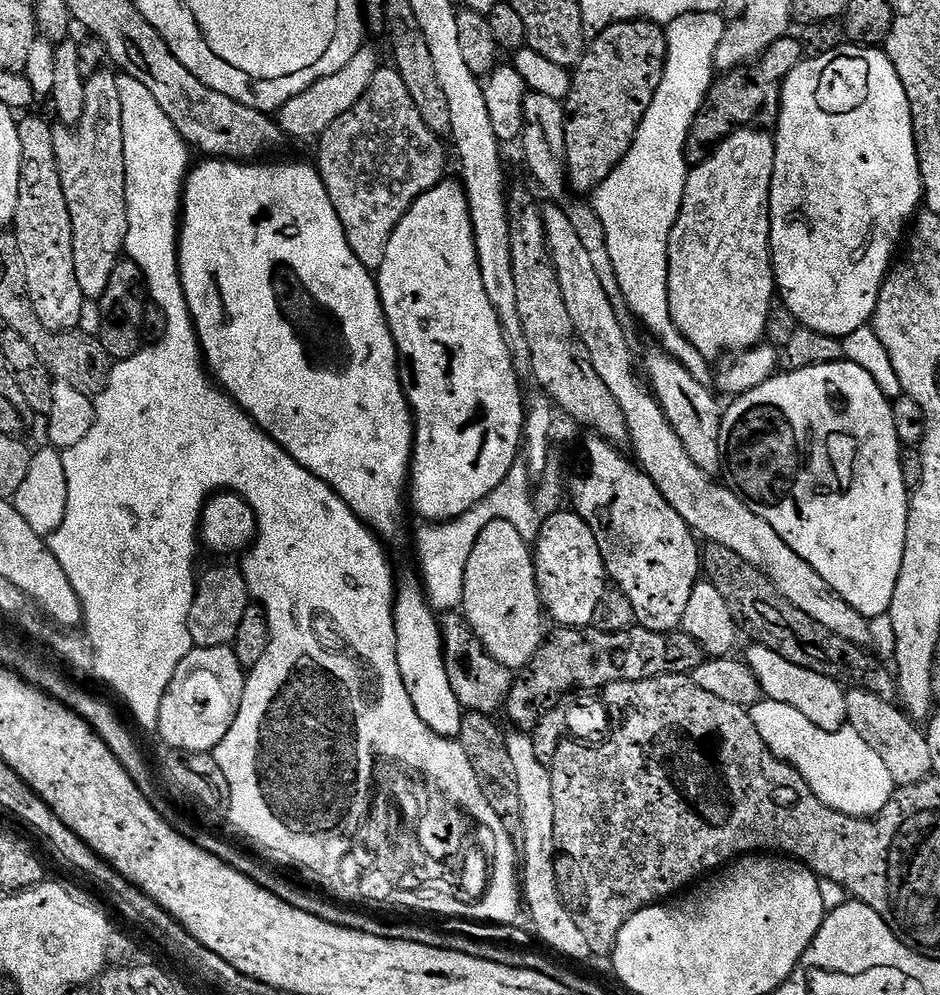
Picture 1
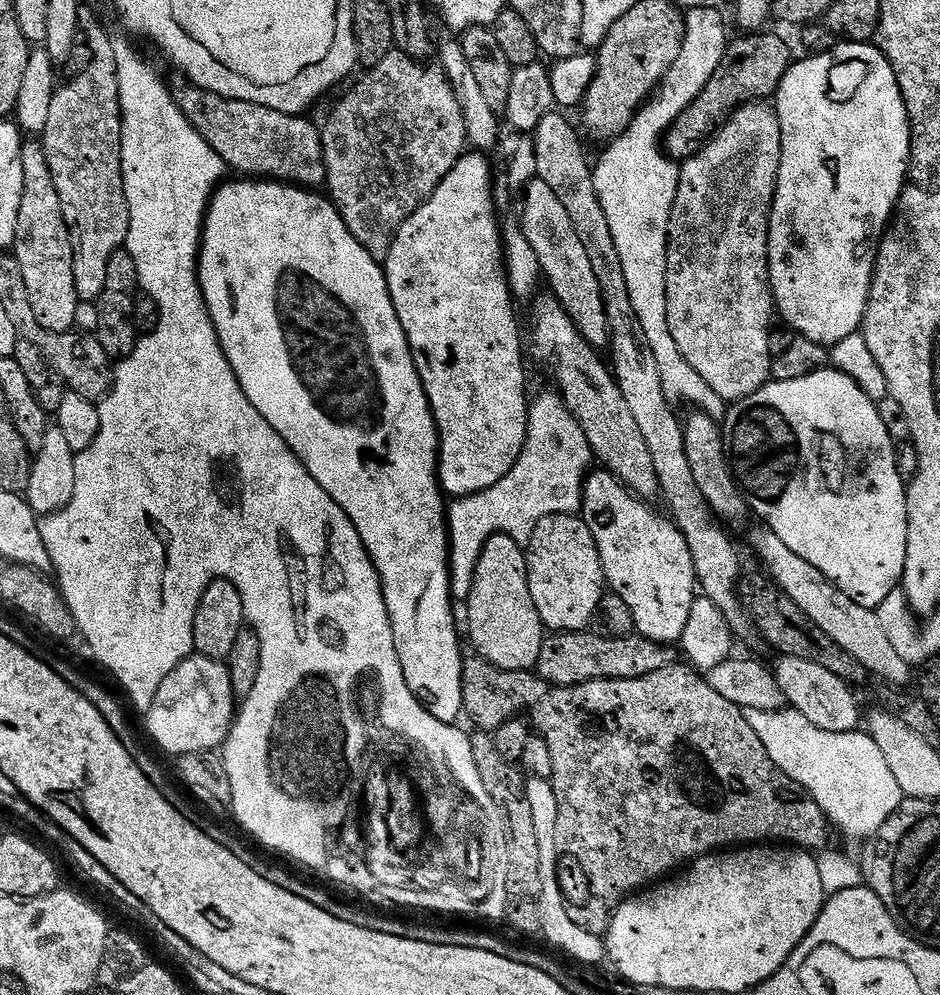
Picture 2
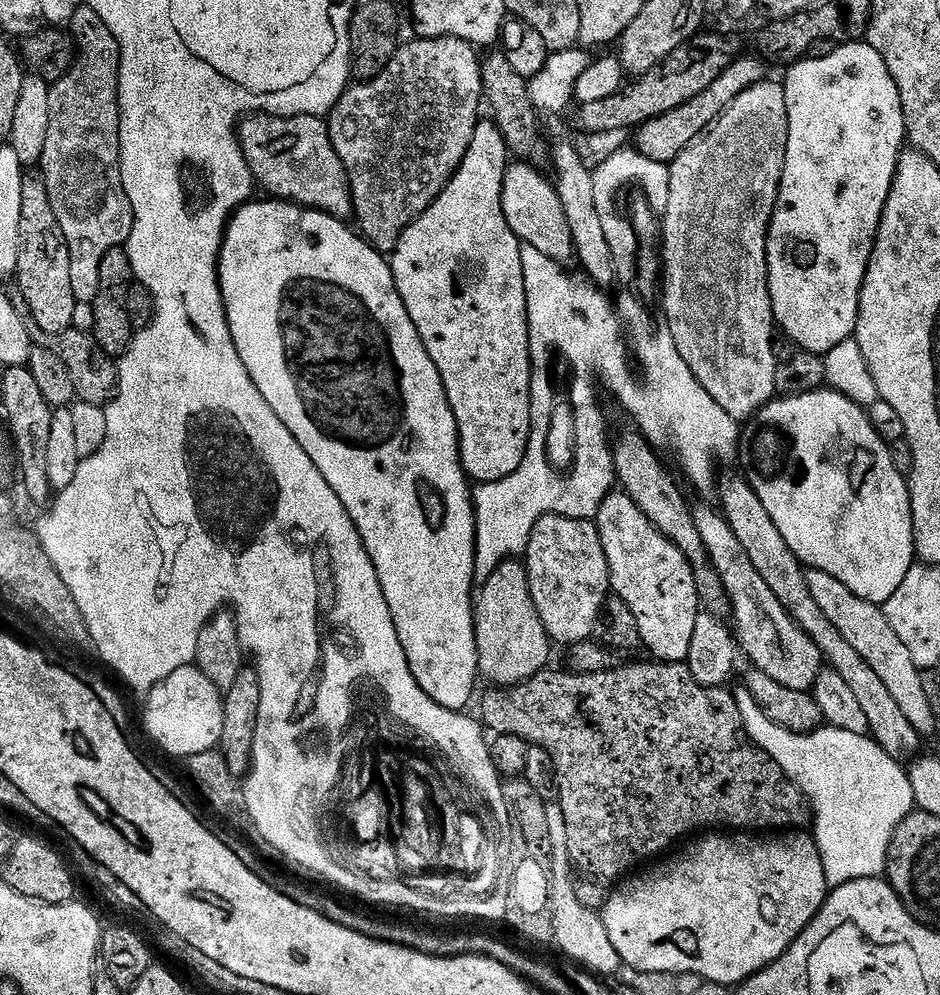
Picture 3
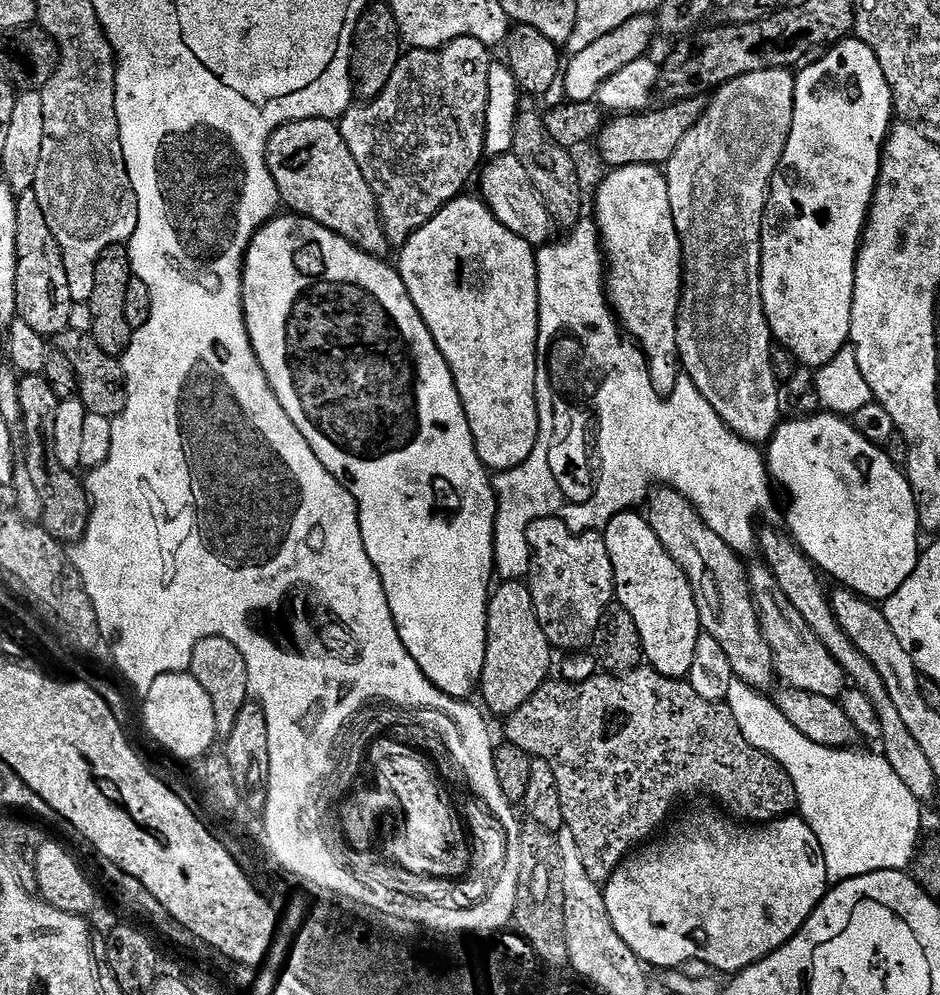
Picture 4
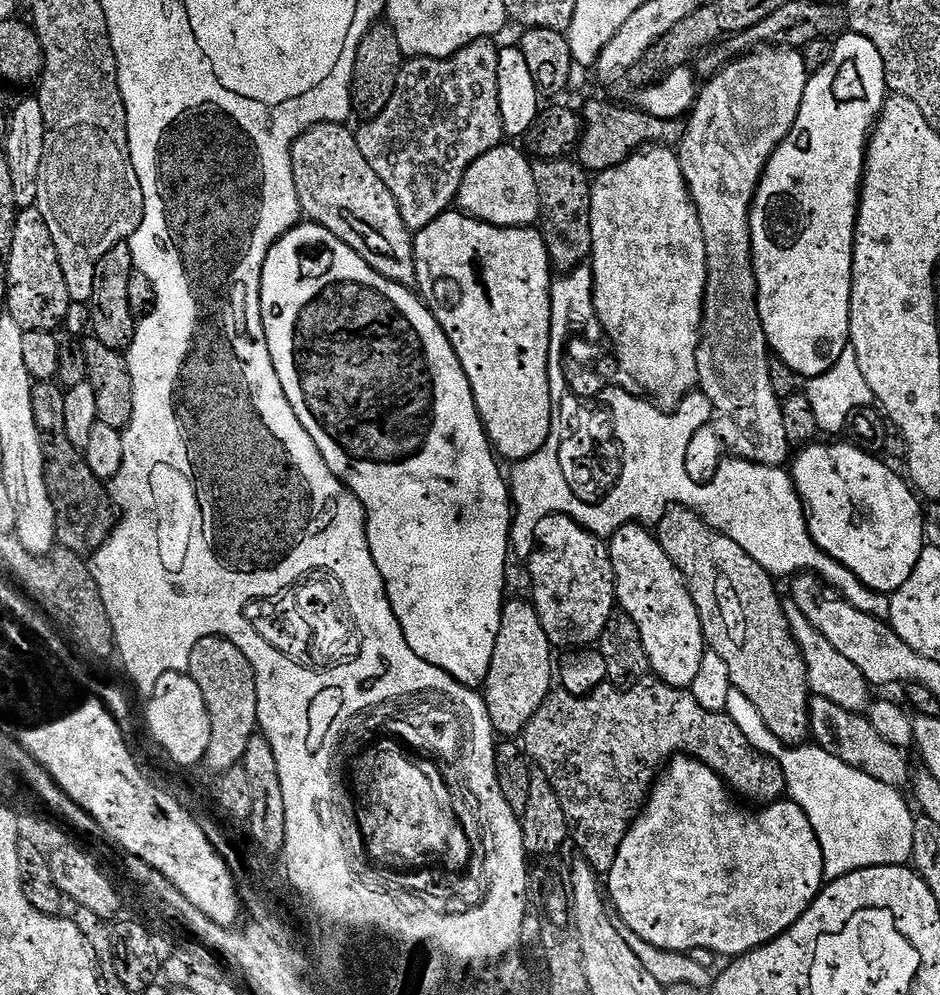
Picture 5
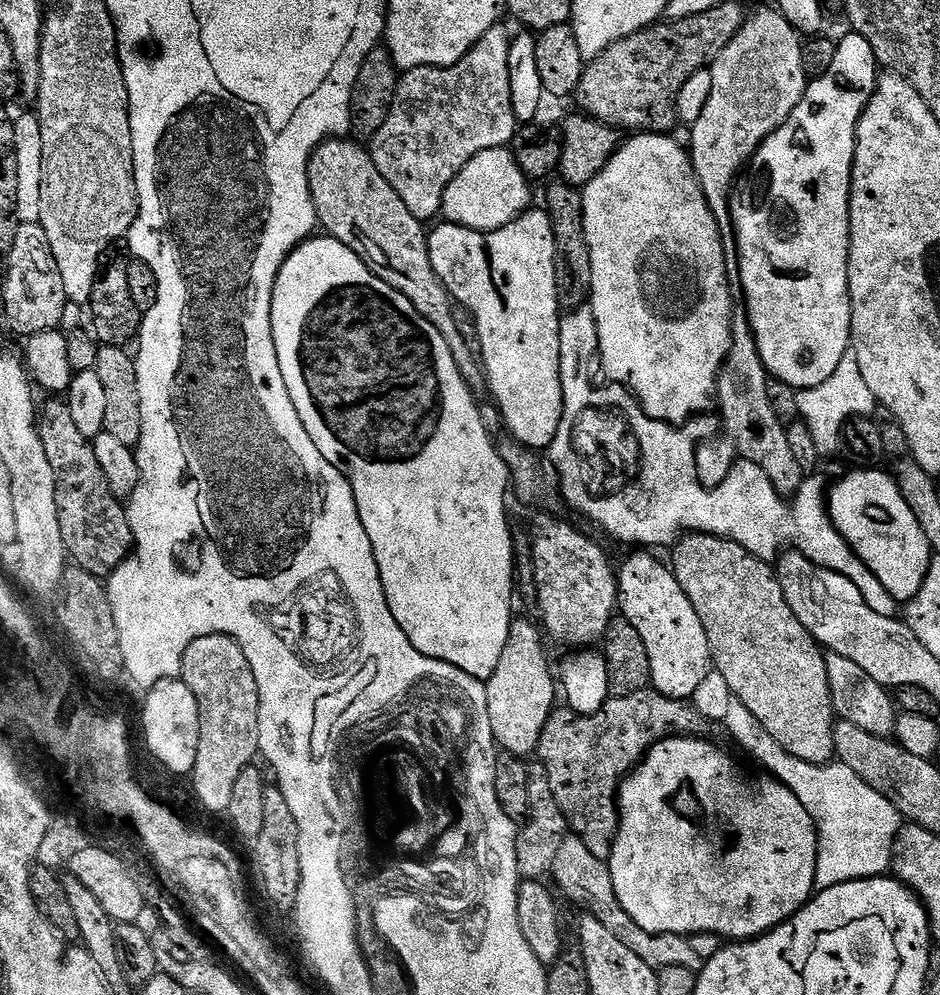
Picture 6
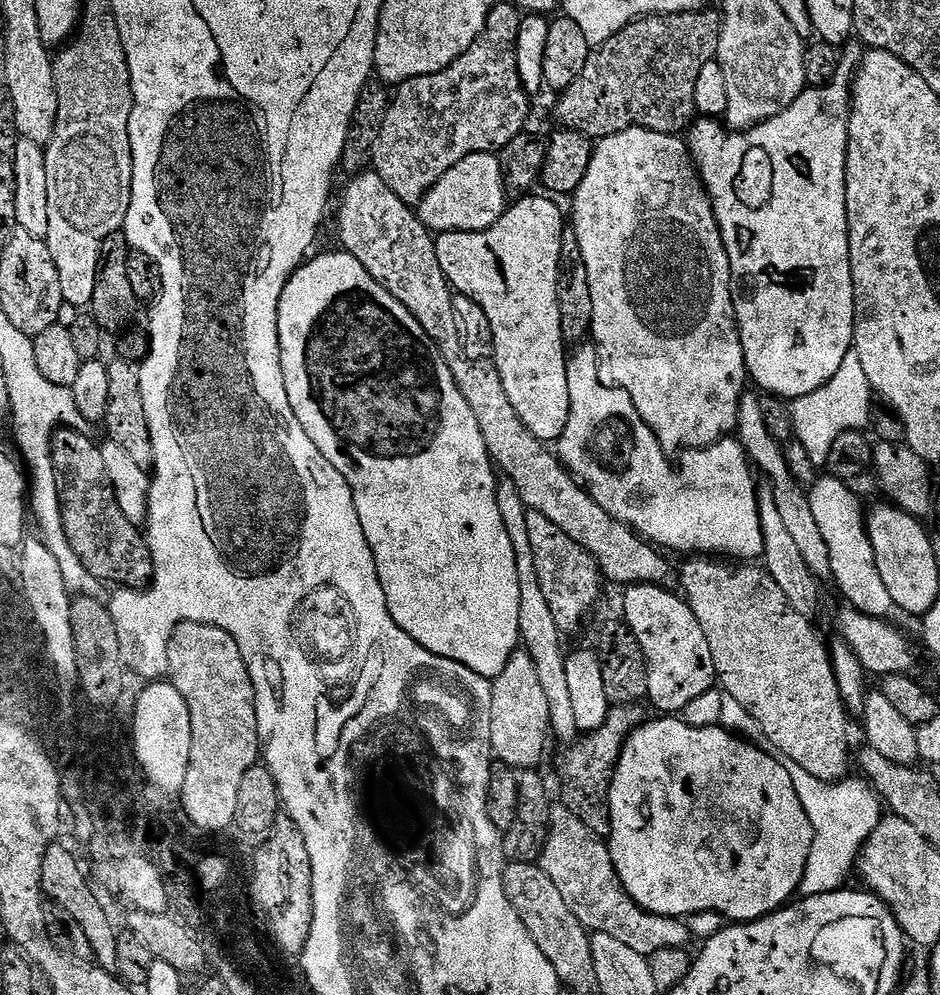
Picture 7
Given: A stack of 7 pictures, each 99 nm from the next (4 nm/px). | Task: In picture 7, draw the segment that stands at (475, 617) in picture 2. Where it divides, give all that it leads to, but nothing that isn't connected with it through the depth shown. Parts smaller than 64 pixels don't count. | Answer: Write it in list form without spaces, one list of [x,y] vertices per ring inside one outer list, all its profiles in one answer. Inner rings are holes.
[[[517,650],[506,662],[502,674],[492,681],[490,742],[493,757],[517,770],[539,769],[544,747],[550,741],[550,726],[549,703],[542,691],[536,666],[528,652]]]

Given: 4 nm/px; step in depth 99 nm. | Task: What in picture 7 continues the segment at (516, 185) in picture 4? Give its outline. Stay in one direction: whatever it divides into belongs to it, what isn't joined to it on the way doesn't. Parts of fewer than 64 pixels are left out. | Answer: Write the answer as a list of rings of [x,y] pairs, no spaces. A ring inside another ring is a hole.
[[[479,152],[462,158],[427,194],[420,199],[418,215],[429,232],[481,232],[498,218],[502,218],[505,208],[509,207],[510,193],[504,187],[504,175],[499,155],[491,152]]]

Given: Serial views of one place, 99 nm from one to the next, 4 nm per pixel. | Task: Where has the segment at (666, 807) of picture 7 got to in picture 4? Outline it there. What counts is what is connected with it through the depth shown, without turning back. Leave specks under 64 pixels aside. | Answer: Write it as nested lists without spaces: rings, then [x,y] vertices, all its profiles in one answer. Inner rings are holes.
[[[715,811],[692,812],[689,816],[682,817],[672,829],[669,827],[659,838],[639,845],[635,851],[624,857],[607,884],[603,885],[606,914],[610,914],[610,922],[614,922],[614,930],[618,930],[618,938],[622,938],[622,942],[626,942],[630,950],[634,950],[634,954],[641,962],[648,966],[653,964],[656,970],[680,970],[691,959],[698,959],[709,963],[717,973],[741,972],[744,968],[764,960],[790,938],[794,938],[794,934],[798,934],[800,927],[807,922],[812,911],[820,905],[829,890],[830,881],[826,874],[826,858],[822,854],[822,846],[818,846],[818,838],[814,830],[810,830],[808,823],[799,815],[793,814],[784,816],[780,820],[769,820],[767,824],[749,826],[747,823],[729,818],[723,811]]]

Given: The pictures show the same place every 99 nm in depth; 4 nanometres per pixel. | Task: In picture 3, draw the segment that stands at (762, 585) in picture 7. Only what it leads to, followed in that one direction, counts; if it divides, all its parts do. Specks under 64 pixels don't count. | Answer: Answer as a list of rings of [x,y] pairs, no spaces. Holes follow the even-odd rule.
[[[631,431],[622,433],[620,441],[617,444],[615,441],[614,444],[613,456],[619,487],[624,495],[631,498],[634,506],[638,506],[638,510],[642,510],[646,518],[650,518],[652,525],[662,535],[667,536],[670,542],[674,542],[674,546],[678,546],[682,554],[686,554],[696,579],[701,605],[713,614],[723,613],[728,608],[728,597],[724,595],[720,575],[714,570],[712,559],[709,558],[706,546],[702,542],[702,534],[698,534],[698,526],[694,526],[690,503],[688,504],[683,492],[676,485],[675,478],[668,473],[667,466],[660,461],[660,456],[656,453],[659,451],[648,443],[643,432]]]

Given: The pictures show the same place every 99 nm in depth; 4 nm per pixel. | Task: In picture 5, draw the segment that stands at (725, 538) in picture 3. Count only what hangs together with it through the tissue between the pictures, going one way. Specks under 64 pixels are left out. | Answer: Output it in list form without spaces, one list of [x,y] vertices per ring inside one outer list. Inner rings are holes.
[[[793,602],[785,603],[784,613],[788,619],[788,629],[792,631],[792,636],[800,647],[800,653],[804,655],[811,695],[813,697],[824,696],[830,702],[842,706],[842,710],[847,712],[863,713],[873,703],[874,695],[872,696],[873,689],[870,687],[867,678],[862,674],[862,670],[858,670],[858,666],[854,666],[853,662],[844,658],[806,620],[806,615],[802,614],[802,611]]]

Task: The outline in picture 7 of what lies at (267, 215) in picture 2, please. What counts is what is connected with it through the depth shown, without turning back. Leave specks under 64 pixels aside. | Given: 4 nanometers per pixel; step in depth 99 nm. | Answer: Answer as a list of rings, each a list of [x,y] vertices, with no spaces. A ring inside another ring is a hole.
[[[343,250],[315,256],[301,264],[290,277],[286,290],[282,290],[278,306],[280,361],[290,406],[298,422],[302,422],[302,430],[306,430],[310,442],[314,442],[314,446],[322,450],[326,462],[330,462],[330,466],[334,466],[334,470],[338,470],[338,474],[342,474],[342,478],[346,478],[350,486],[354,506],[358,510],[358,522],[362,522],[362,534],[366,534],[366,542],[370,542],[378,578],[386,594],[386,606],[394,622],[398,622],[400,629],[410,634],[410,638],[414,638],[414,642],[421,644],[430,654],[450,658],[474,670],[474,674],[482,674],[487,680],[493,681],[498,674],[502,674],[506,662],[521,643],[519,586],[514,548],[506,527],[503,526],[501,511],[498,510],[498,472],[482,438],[482,430],[478,430],[478,421],[475,420],[466,398],[462,398],[462,390],[458,390],[454,374],[450,374],[450,366],[446,366],[430,334],[426,334],[426,330],[418,326],[418,318],[414,318],[414,314],[410,314],[410,310],[406,310],[406,306],[402,306],[402,302],[398,302],[398,298],[390,294],[390,290],[381,286],[368,273],[366,266],[358,262],[358,258]]]

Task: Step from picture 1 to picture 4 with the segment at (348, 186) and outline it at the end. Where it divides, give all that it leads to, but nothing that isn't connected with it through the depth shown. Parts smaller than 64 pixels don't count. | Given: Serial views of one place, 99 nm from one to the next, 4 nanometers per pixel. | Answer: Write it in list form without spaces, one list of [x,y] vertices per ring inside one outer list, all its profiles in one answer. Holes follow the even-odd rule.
[[[473,36],[458,38],[446,45],[445,48],[434,52],[421,48],[405,51],[401,55],[398,66],[394,66],[394,74],[390,74],[390,82],[386,82],[386,90],[382,90],[382,94],[378,94],[371,102],[357,103],[340,117],[338,121],[340,133],[342,138],[346,138],[346,146],[350,146],[350,154],[354,154],[354,162],[358,162],[358,170],[362,170],[366,182],[370,182],[370,190],[374,190],[374,198],[377,206],[380,207],[380,217],[384,222],[384,233],[389,245],[404,245],[419,228],[426,226],[426,222],[430,222],[430,218],[434,218],[434,214],[438,214],[438,210],[442,210],[442,206],[446,206],[467,189],[464,187],[467,186],[468,179],[472,175],[474,175],[473,177],[477,175],[478,169],[481,167],[480,159],[485,159],[486,156],[484,143],[486,142],[488,83],[490,82],[490,66],[494,63],[494,56],[488,52],[491,52],[489,45],[478,42],[478,38]]]

